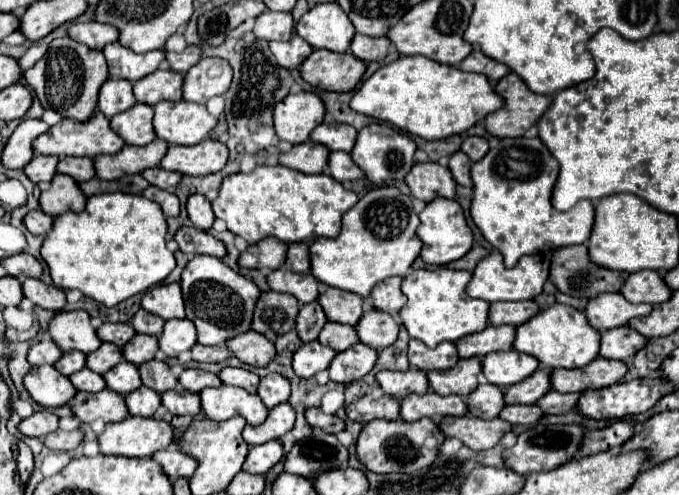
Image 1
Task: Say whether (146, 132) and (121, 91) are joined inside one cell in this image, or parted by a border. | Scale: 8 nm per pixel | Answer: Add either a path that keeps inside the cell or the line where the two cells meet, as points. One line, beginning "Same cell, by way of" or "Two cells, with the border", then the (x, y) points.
Two cells, with the border (110, 120), (112, 120), (112, 117), (114, 117), (114, 115), (123, 113), (124, 111), (130, 109), (130, 107), (136, 105), (137, 102)

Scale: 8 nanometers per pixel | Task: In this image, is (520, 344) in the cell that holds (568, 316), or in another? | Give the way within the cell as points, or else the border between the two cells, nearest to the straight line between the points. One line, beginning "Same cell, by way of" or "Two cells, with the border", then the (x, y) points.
Same cell, by way of (546, 330)

